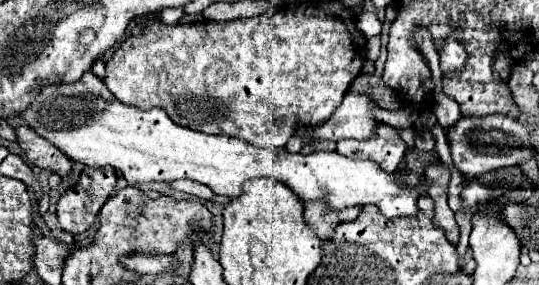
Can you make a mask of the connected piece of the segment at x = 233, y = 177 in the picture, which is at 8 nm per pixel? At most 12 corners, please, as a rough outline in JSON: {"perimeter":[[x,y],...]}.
{"perimeter":[[93,72],[21,118],[129,184],[189,178],[237,198],[277,178],[333,210],[417,216],[431,180],[373,160],[293,154],[119,102]]}

